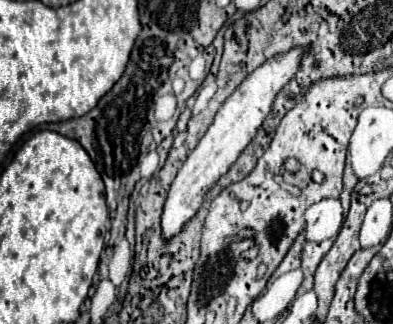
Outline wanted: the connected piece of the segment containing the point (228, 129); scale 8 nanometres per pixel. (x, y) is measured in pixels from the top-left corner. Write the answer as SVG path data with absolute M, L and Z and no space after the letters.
M294 48L278 58L272 58L264 62L260 68L256 68L252 74L246 76L246 80L234 90L234 94L222 104L222 108L216 112L214 122L210 124L208 132L202 136L198 146L190 152L188 160L180 168L178 176L174 178L166 204L162 214L162 236L164 240L172 238L180 232L180 228L198 212L204 194L216 184L216 180L226 174L226 170L236 162L240 152L250 144L250 140L256 136L258 128L262 126L264 118L270 114L270 106L276 98L276 94L290 82L290 78L296 74L298 64L302 60L304 50Z

